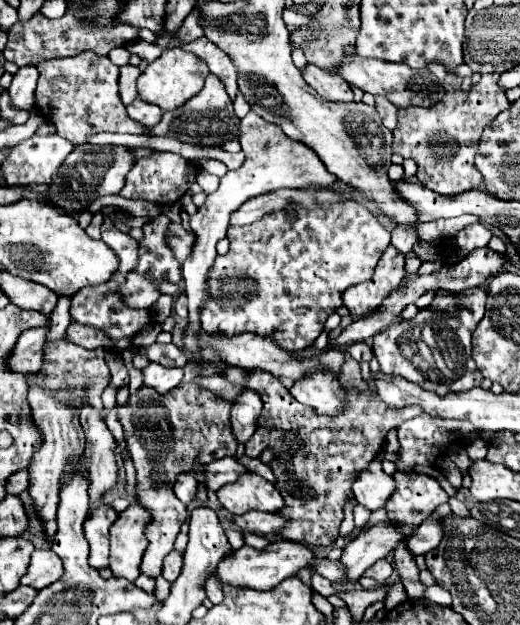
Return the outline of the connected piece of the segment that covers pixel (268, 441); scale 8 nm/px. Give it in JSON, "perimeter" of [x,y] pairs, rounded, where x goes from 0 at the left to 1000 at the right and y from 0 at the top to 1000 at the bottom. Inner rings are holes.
{"perimeter":[[[487,592],[475,618],[498,627],[506,656],[487,701],[479,701],[471,710],[471,726],[494,733],[510,717],[525,723],[525,739],[517,749],[533,765],[529,781],[548,800],[548,810],[533,822],[556,829],[556,842],[540,848],[540,861],[598,874],[633,874],[652,858],[660,810],[679,797],[679,768],[713,736],[721,736],[737,717],[744,688],[783,672],[783,656],[740,650],[740,643],[713,634],[713,627],[660,621],[660,659],[644,669],[629,669],[610,666],[602,653],[575,646],[525,598]]]}

